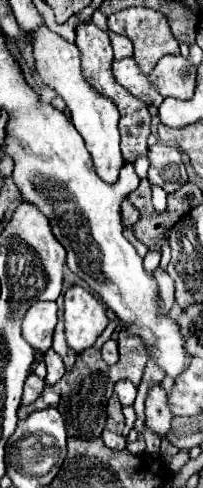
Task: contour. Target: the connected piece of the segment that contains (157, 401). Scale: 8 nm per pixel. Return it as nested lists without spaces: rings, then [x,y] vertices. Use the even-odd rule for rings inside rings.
[[[154,384],[146,394],[146,424],[154,434],[164,436],[170,432],[172,412],[168,408],[168,394],[162,384]]]

